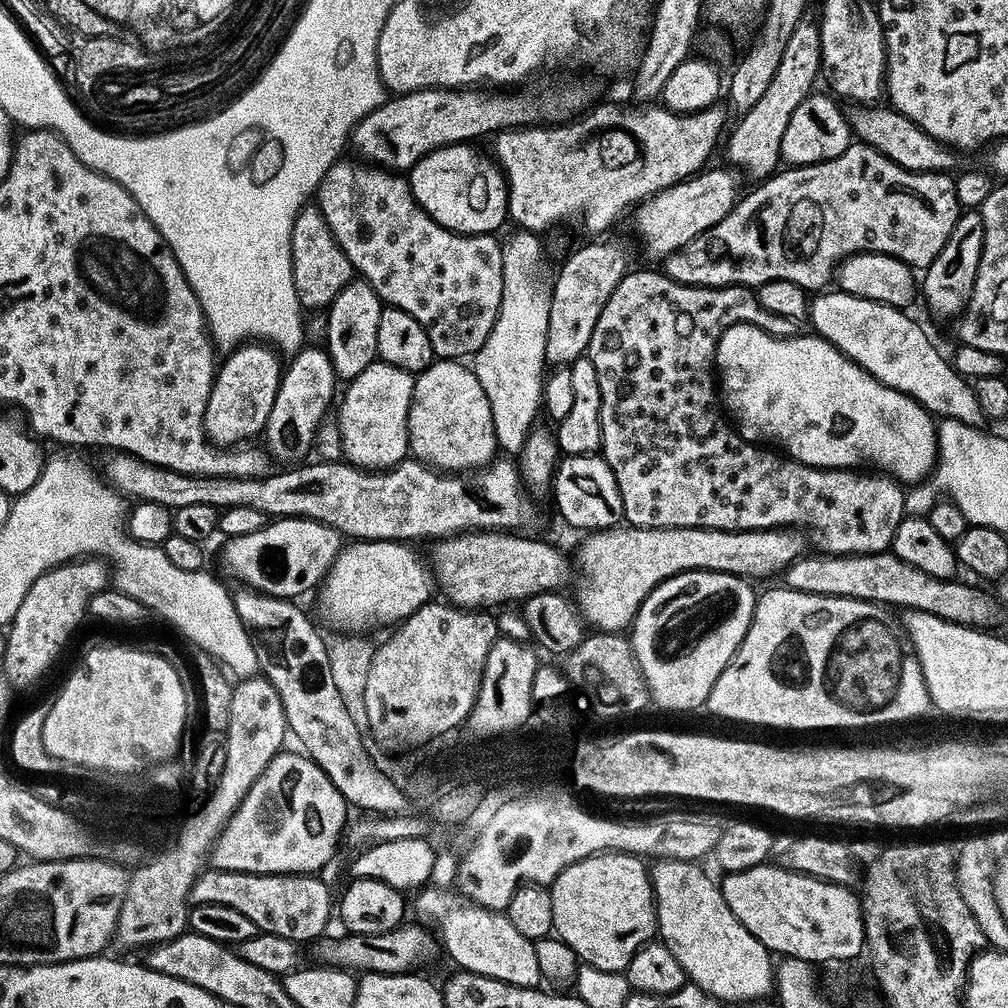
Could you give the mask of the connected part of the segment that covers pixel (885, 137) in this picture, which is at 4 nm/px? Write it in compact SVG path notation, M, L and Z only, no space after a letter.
M856 106L847 113L848 123L852 125L855 139L861 144L868 144L898 166L916 172L944 172L952 170L956 164L957 153L942 142L930 138L917 124L910 122L891 106Z

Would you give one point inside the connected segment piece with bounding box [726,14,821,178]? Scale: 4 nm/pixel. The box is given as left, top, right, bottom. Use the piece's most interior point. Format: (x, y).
(755, 144)

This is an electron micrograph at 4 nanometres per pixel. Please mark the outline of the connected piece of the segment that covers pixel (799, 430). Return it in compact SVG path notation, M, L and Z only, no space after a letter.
M735 324L724 331L722 338L716 344L715 367L722 373L718 384L722 389L723 407L730 413L731 419L738 425L739 431L745 437L756 442L773 440L774 443L781 444L781 446L776 446L779 446L787 455L798 462L809 464L815 468L846 468L849 470L856 470L861 466L871 466L873 469L891 476L893 480L904 486L912 486L923 481L933 471L934 465L937 463L938 424L932 413L926 411L914 398L875 380L869 372L862 370L862 366L858 366L853 360L842 355L830 341L824 340L821 336L815 334L809 334L809 336L803 336L803 334L771 336L769 332L758 330L758 326L753 324Z

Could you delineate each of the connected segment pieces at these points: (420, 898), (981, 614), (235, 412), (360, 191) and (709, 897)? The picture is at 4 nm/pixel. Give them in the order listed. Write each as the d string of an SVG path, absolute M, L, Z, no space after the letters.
M421 887L415 893L416 912L444 927L444 948L457 969L477 972L479 976L489 976L519 988L534 988L541 983L535 943L520 933L503 911L489 910L475 902L464 902L468 904L460 908L461 897L455 891L432 887Z
M891 550L862 554L861 556L833 556L831 554L805 554L782 573L783 587L809 592L819 596L848 596L850 599L869 600L893 609L908 608L912 612L929 612L955 624L966 624L981 630L1000 620L1002 604L990 591L983 592L972 584L959 584L959 579L943 580L910 566Z
M245 342L229 351L216 369L216 379L212 381L212 389L204 411L204 434L213 445L236 446L241 442L252 442L255 436L263 433L266 422L270 418L270 410L274 407L274 398L278 394L282 375L282 360L277 349L263 342Z
M341 158L330 166L314 193L315 203L326 218L326 226L334 234L338 246L350 258L353 269L380 296L385 305L406 310L428 329L432 354L436 360L463 361L463 356L475 357L486 342L502 302L502 247L495 235L467 236L465 232L452 232L434 222L414 198L412 188L403 175L385 170L367 162L351 164Z
M661 859L651 881L658 915L658 936L678 958L685 977L719 1000L763 1001L774 988L774 956L758 938L742 924L733 910L725 889L720 888L691 860Z

